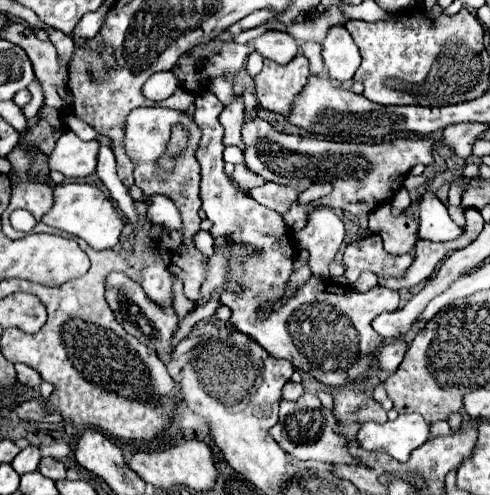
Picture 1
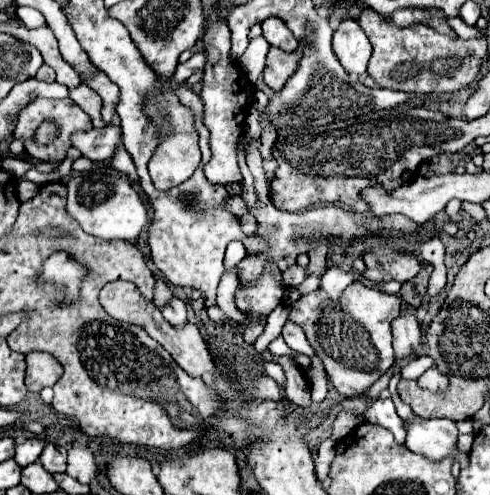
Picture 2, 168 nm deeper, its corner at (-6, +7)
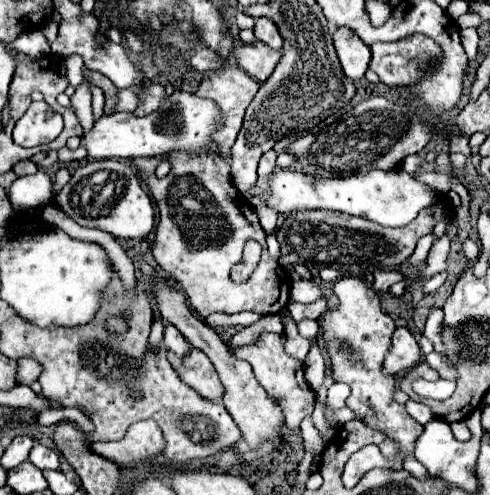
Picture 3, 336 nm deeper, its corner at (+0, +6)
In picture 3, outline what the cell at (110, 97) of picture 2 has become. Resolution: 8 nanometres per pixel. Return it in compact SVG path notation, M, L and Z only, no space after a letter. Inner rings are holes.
M120 90L120 96L118 96L118 104L116 104L116 110L118 112L134 112L138 106L138 98L132 90Z

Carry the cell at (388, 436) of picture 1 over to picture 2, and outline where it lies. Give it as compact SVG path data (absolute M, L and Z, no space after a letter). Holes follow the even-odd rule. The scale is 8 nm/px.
M422 419L408 421L406 425L406 447L414 453L428 457L430 461L440 461L444 457L460 457L462 467L466 467L468 457L456 449L458 429L454 421L448 419Z

